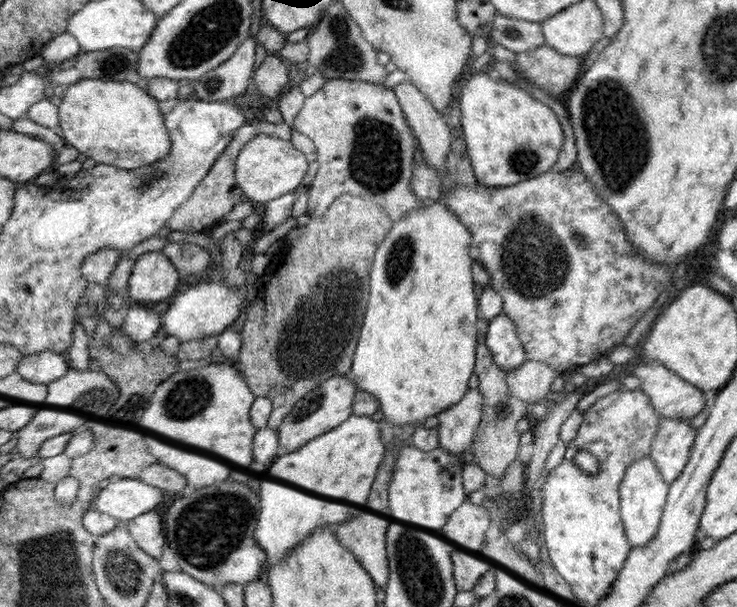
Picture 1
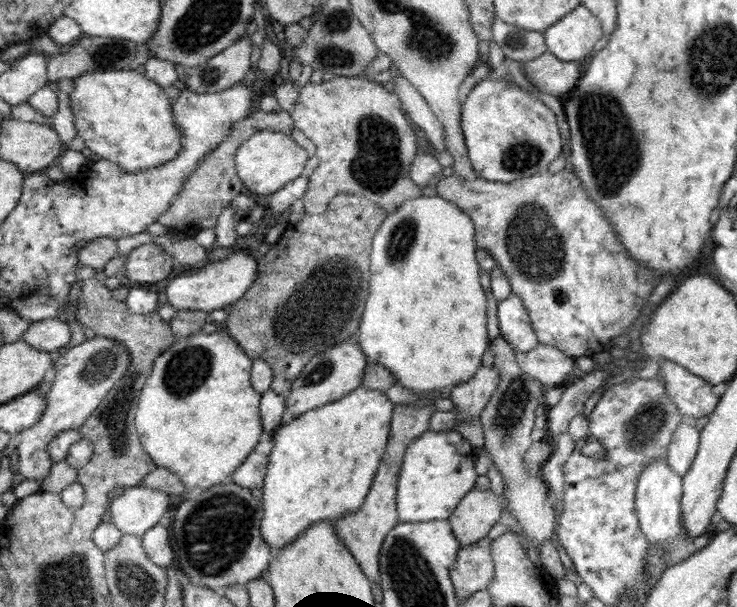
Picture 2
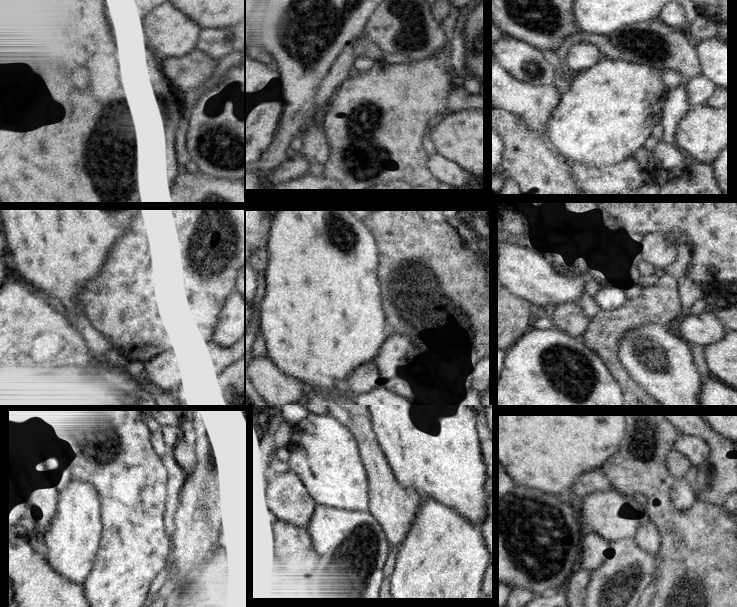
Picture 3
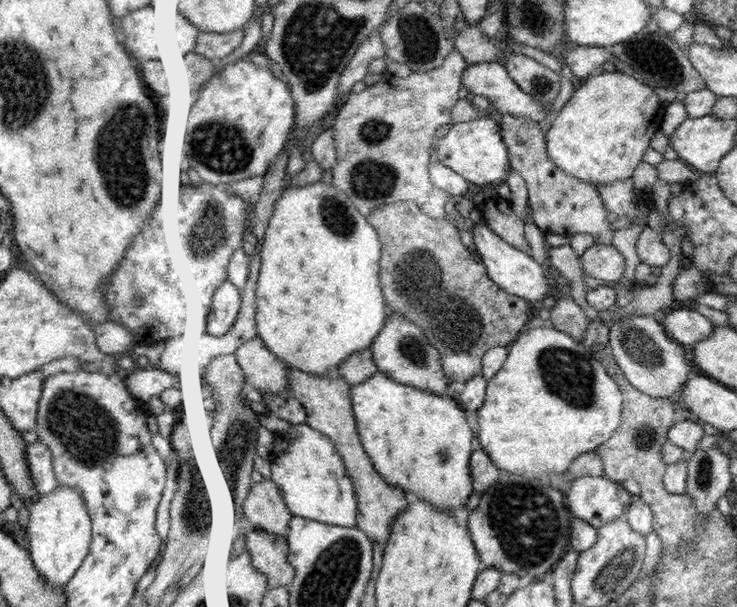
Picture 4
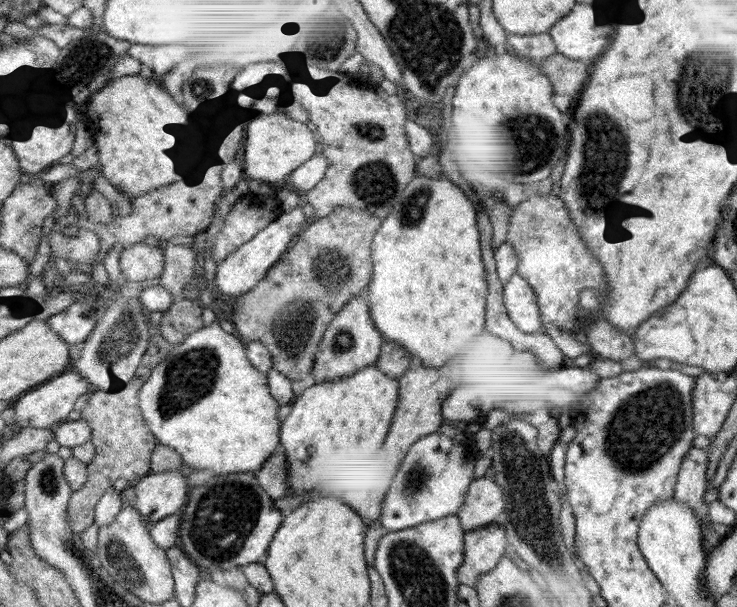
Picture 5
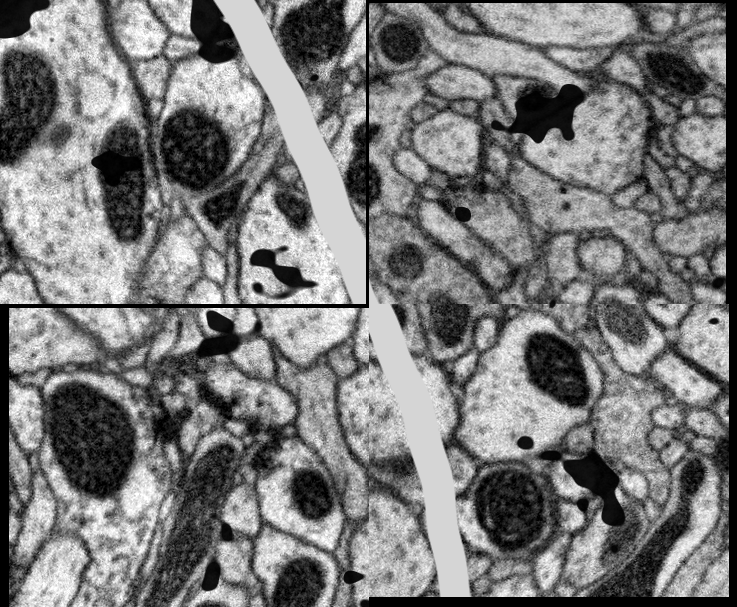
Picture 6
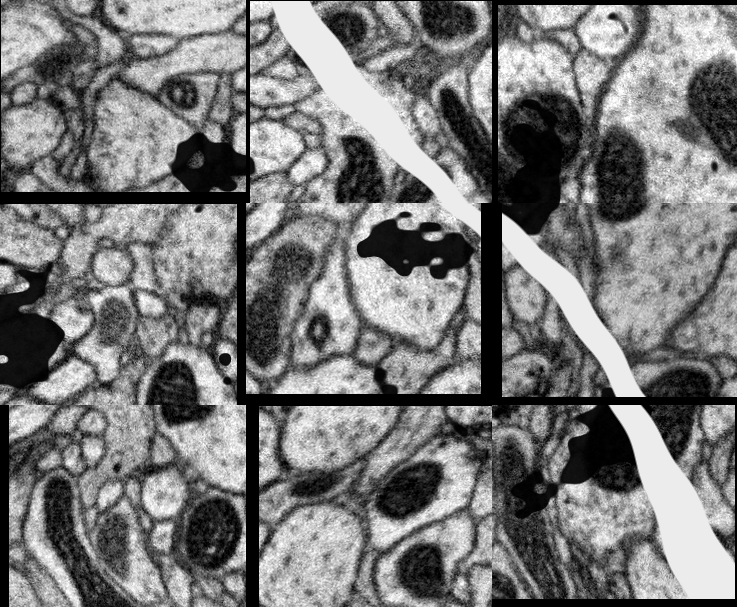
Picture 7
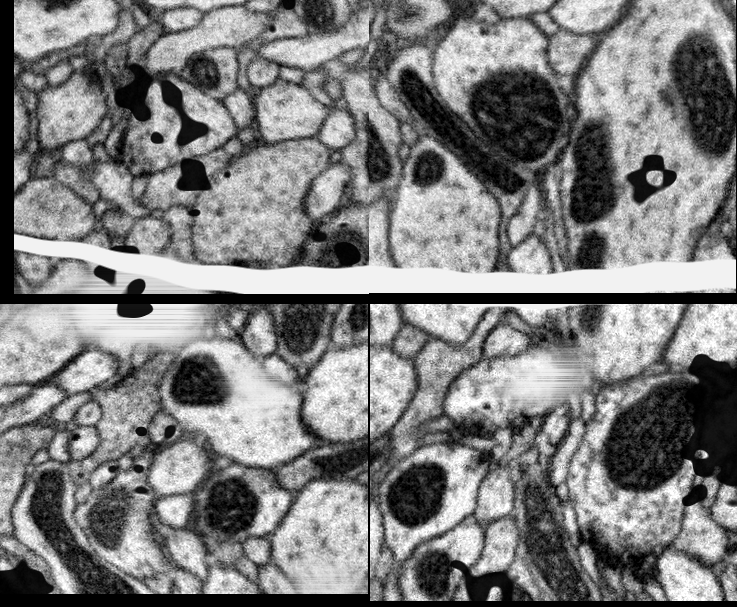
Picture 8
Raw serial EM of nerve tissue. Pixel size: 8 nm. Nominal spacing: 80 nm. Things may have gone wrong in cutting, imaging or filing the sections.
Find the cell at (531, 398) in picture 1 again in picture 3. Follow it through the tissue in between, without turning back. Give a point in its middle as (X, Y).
(167, 370)

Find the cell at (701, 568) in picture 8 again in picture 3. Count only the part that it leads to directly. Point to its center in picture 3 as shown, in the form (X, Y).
(73, 542)

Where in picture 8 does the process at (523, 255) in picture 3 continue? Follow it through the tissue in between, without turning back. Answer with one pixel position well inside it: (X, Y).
(325, 194)

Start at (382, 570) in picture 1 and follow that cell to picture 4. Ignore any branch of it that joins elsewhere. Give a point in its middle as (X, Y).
(327, 405)

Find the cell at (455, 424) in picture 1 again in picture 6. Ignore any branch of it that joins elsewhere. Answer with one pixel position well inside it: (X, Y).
(254, 357)

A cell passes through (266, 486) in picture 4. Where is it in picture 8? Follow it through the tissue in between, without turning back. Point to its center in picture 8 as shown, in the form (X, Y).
(496, 497)

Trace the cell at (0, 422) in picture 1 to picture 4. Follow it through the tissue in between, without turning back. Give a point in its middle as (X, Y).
(725, 410)

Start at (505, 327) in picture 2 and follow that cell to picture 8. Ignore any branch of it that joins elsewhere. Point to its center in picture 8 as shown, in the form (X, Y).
(531, 267)

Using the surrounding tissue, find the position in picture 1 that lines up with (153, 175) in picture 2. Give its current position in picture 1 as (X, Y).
(151, 181)

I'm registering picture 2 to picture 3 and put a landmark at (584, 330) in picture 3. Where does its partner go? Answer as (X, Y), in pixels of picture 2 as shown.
(172, 332)

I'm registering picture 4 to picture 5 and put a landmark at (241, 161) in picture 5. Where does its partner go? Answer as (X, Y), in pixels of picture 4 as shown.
(507, 160)

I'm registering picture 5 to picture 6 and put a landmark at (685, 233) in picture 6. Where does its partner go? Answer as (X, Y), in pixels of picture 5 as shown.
(59, 239)

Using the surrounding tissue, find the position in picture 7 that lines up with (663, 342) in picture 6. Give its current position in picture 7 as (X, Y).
(73, 353)

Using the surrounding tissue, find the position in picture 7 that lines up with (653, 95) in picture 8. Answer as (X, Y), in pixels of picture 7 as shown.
(673, 125)

